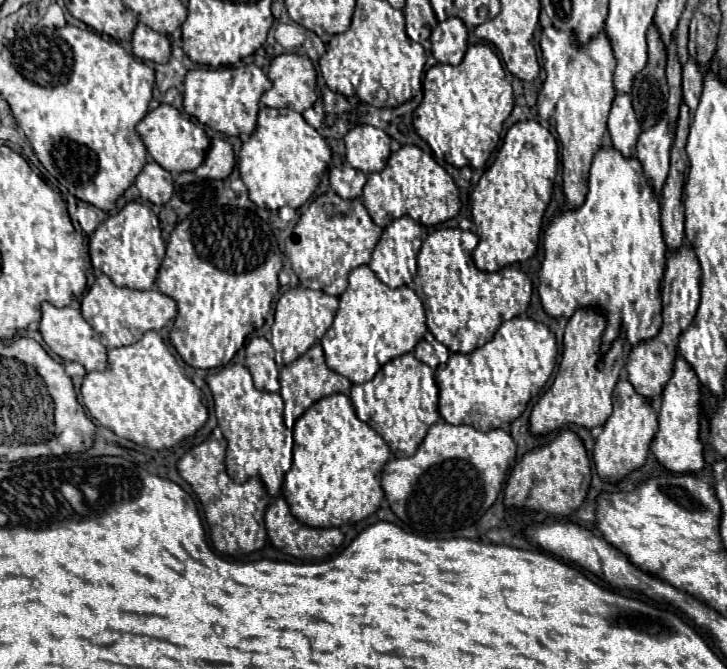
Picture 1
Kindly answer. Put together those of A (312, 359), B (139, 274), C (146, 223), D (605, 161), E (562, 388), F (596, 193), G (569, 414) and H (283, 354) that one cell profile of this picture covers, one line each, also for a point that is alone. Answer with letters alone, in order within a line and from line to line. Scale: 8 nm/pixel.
A
B C
D F
E G
H

